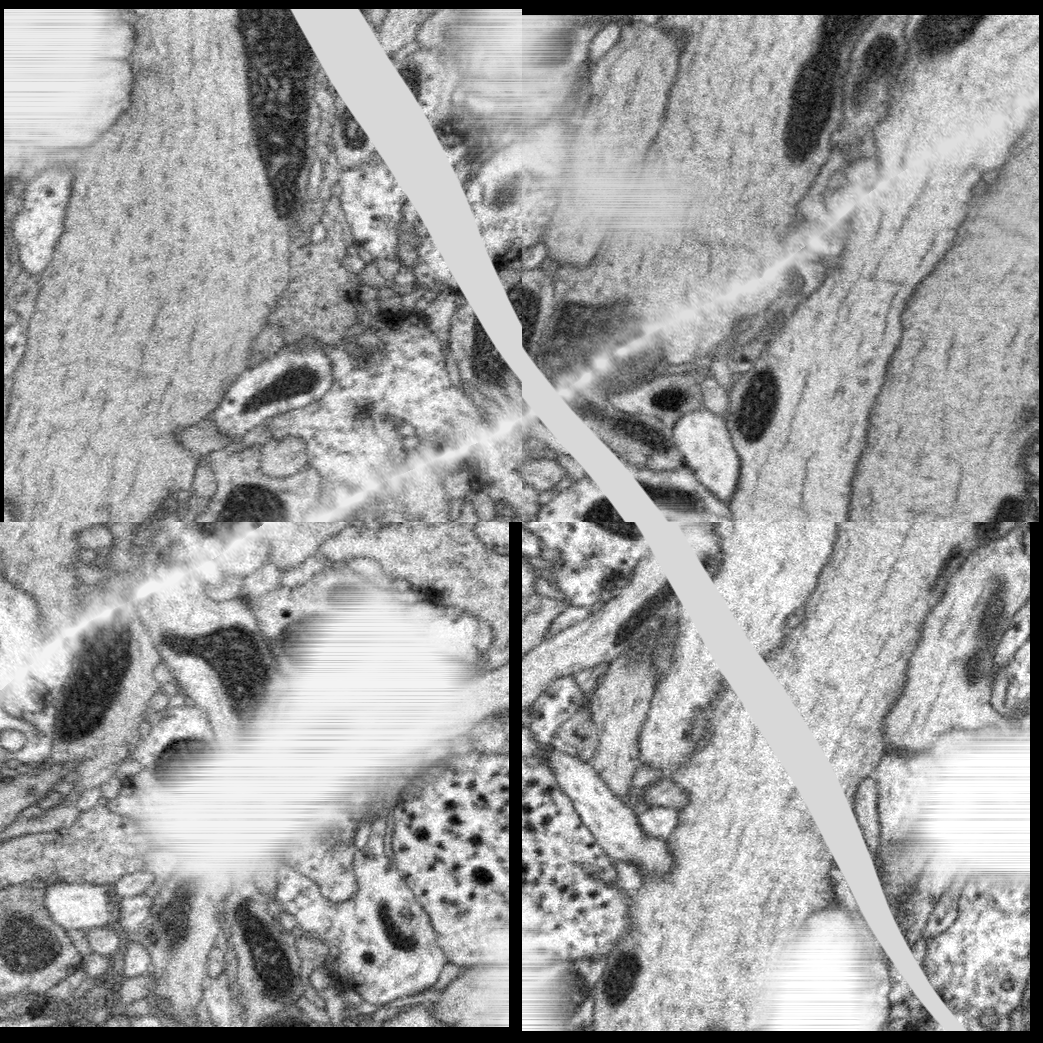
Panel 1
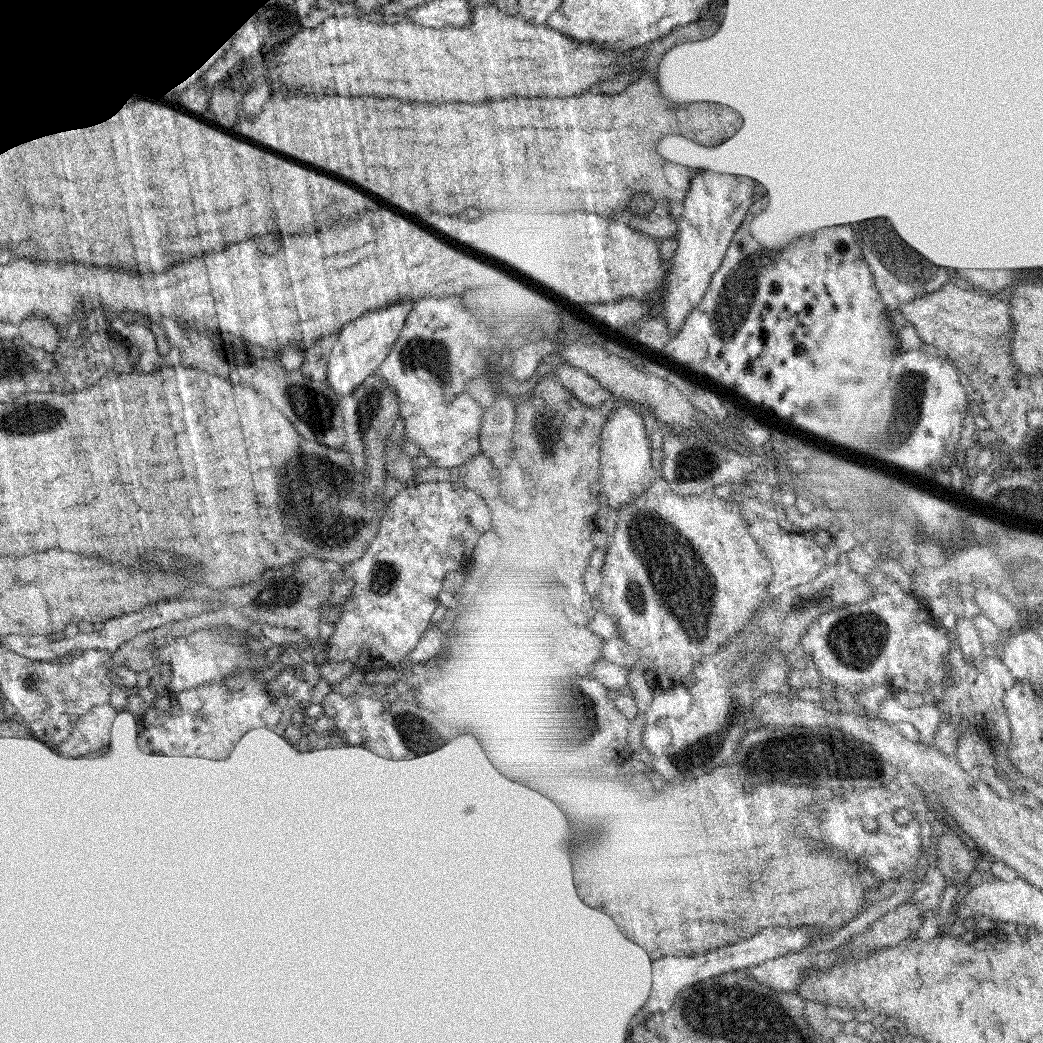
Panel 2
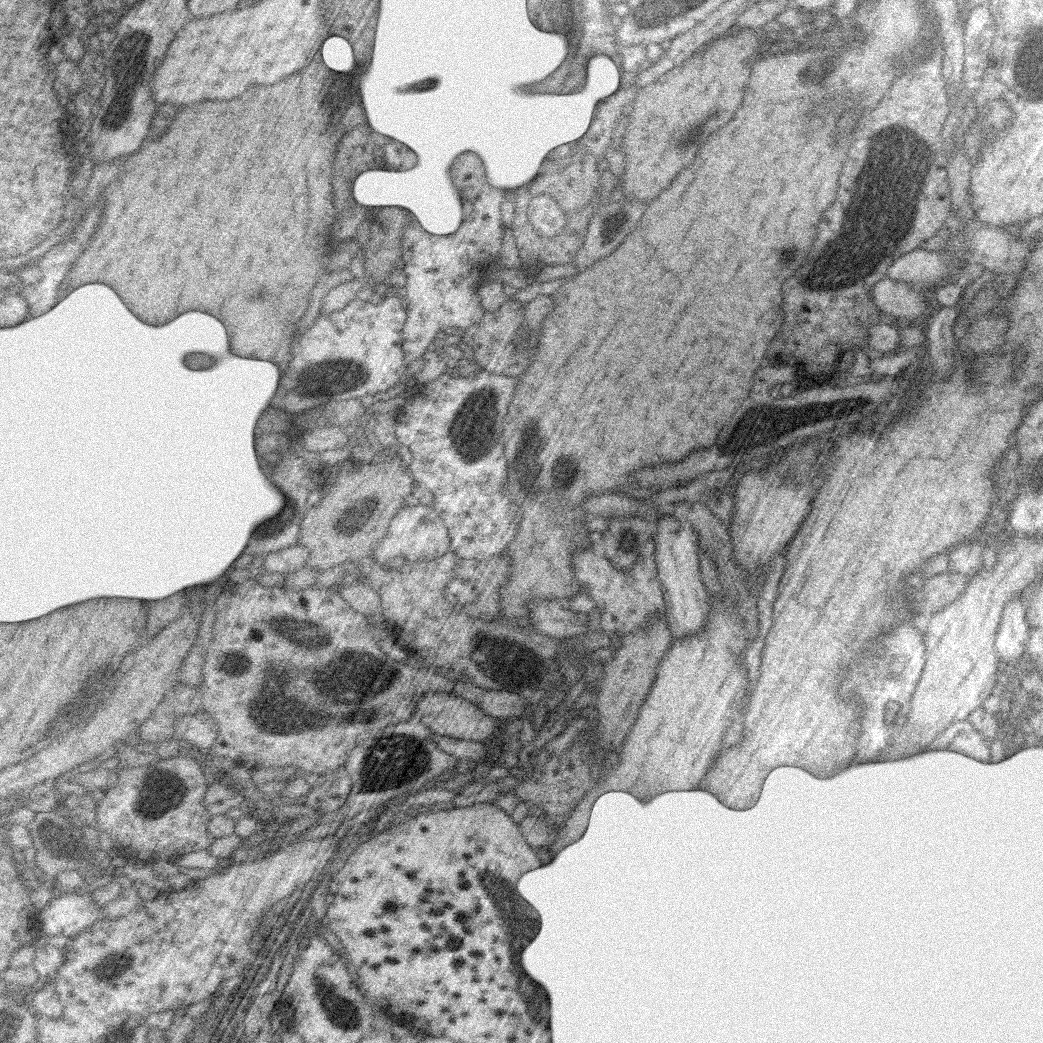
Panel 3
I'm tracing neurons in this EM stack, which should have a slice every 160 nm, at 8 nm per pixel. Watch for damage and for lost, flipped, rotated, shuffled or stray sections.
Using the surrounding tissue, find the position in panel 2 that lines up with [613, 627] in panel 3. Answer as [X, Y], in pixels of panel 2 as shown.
[463, 346]

